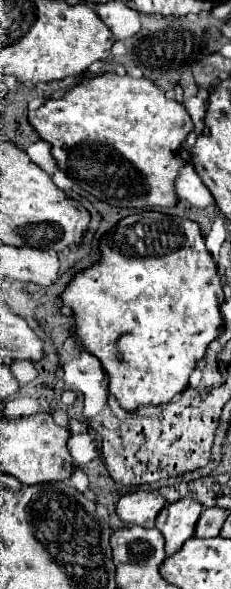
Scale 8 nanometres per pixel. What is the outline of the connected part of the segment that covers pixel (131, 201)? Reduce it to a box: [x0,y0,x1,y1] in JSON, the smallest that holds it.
[29,74,193,208]

